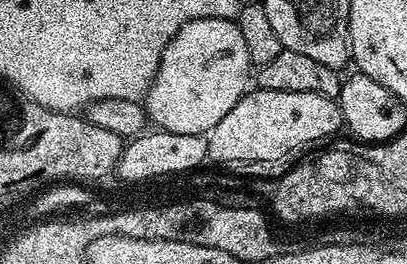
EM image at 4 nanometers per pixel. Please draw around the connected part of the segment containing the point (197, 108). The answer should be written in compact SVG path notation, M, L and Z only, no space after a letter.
M202 17L182 25L166 45L158 73L148 90L149 120L159 130L170 133L204 135L212 131L249 90L251 67L239 22Z

